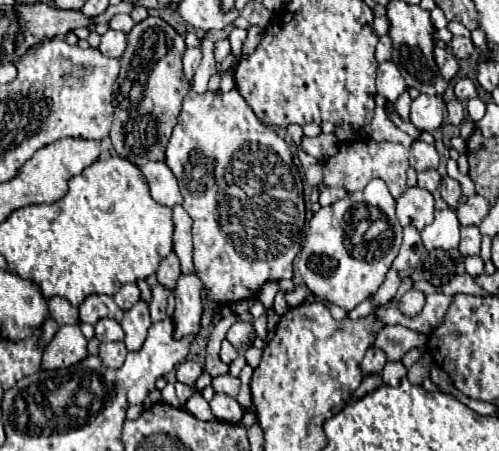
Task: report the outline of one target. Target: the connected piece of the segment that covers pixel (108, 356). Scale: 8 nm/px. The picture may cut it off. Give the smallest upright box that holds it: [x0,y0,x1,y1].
[100,342,128,368]

